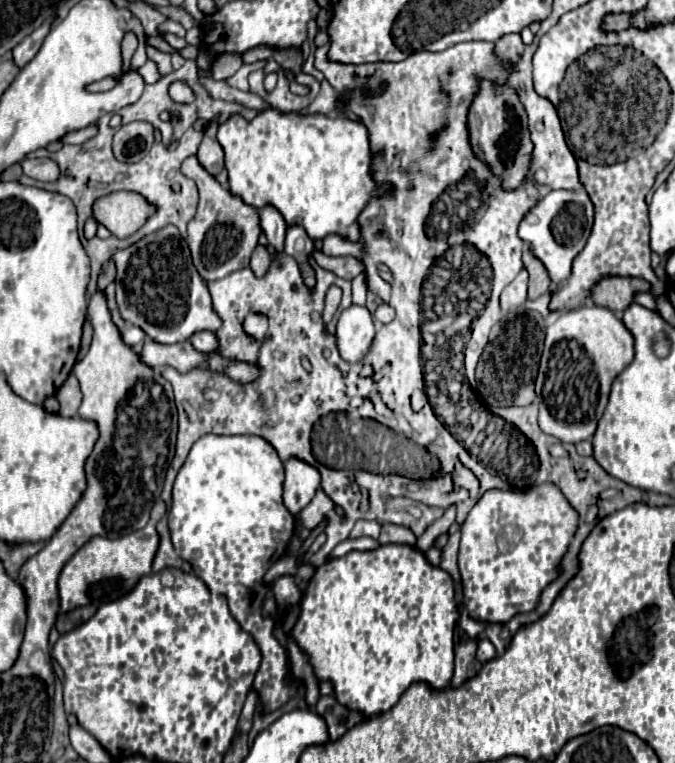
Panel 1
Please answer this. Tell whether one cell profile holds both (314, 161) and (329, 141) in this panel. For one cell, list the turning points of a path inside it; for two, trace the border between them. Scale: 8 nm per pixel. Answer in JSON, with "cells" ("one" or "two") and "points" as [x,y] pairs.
{"cells":"one","points":[[333,156]]}

